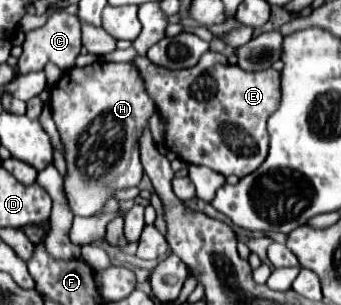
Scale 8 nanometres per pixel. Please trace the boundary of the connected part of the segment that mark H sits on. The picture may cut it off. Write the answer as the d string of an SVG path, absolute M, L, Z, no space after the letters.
M93 62L85 68L65 70L63 78L51 92L51 112L65 146L67 176L63 180L63 190L73 216L99 214L105 204L115 198L117 190L139 186L143 176L143 166L139 162L139 136L155 110L155 102L149 98L145 82L131 62Z

